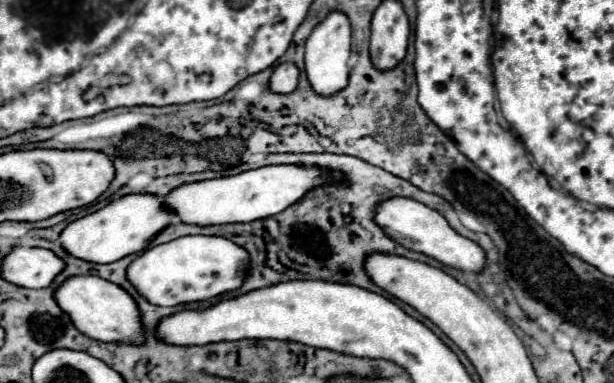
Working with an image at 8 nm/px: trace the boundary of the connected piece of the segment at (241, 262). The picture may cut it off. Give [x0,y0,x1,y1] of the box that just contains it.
[128,236,250,306]

